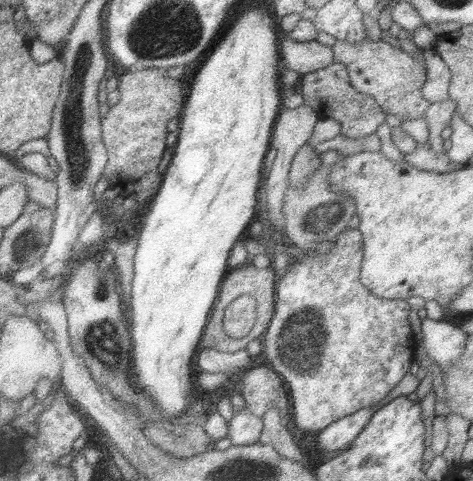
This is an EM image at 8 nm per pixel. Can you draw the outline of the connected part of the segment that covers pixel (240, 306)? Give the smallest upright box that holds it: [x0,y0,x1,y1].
[223,296,257,340]

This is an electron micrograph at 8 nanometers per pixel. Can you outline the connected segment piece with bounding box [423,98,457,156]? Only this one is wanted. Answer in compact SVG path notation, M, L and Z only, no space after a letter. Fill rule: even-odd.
M449 98L441 100L441 102L435 102L425 110L423 120L427 122L427 128L429 128L429 146L439 156L447 154L447 150L443 148L445 140L441 138L441 132L451 126L451 118L453 118L455 110L457 110L457 104L455 104L455 100L449 100Z

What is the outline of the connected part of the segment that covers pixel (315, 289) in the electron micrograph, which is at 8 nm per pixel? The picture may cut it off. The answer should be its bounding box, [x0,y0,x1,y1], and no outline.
[261,228,415,432]

